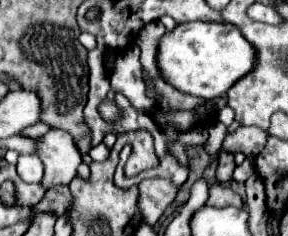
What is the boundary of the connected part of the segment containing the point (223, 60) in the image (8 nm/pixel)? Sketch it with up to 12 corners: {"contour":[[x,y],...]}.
{"contour":[[180,24],[158,50],[180,92],[224,96],[256,66],[234,24]]}

